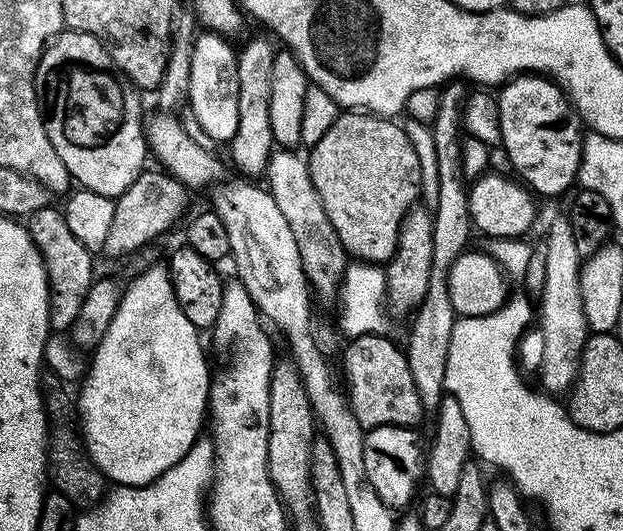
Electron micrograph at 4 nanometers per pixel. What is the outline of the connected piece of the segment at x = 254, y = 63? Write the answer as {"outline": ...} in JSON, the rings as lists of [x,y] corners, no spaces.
{"outline":[[[255,37],[237,56],[237,131],[229,142],[231,161],[240,169],[242,176],[255,179],[266,174],[267,160],[276,148],[273,130],[269,125],[269,98],[272,95],[273,59],[276,46],[271,46],[263,37]]]}

